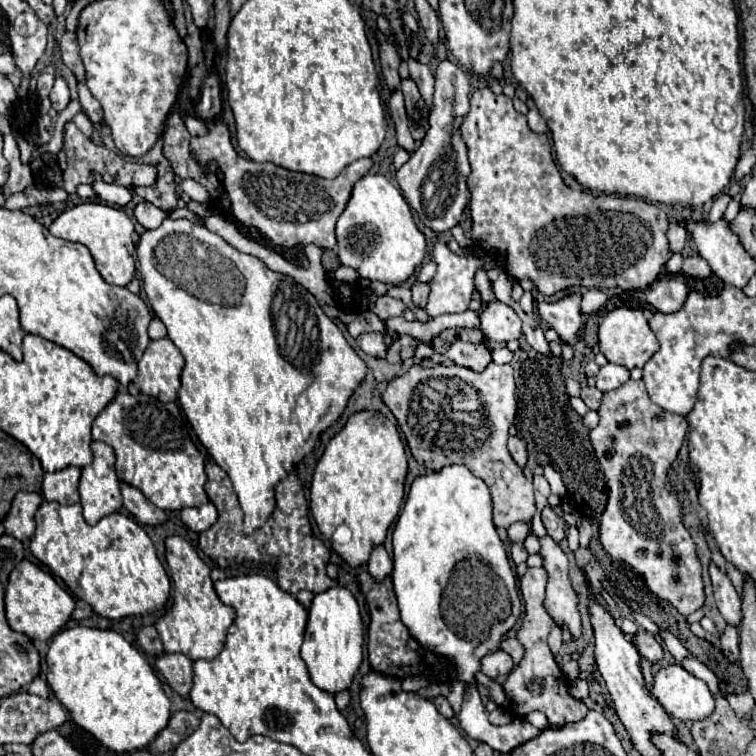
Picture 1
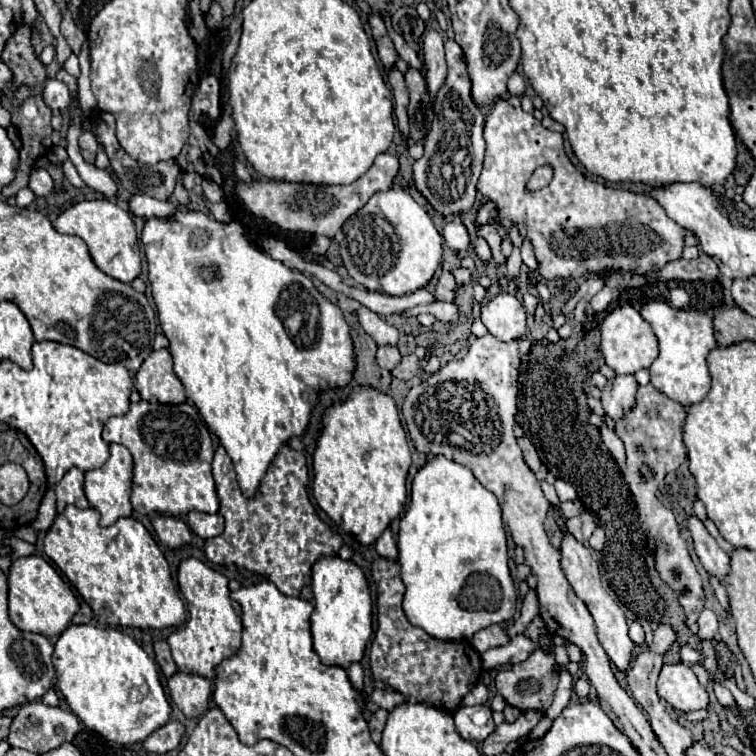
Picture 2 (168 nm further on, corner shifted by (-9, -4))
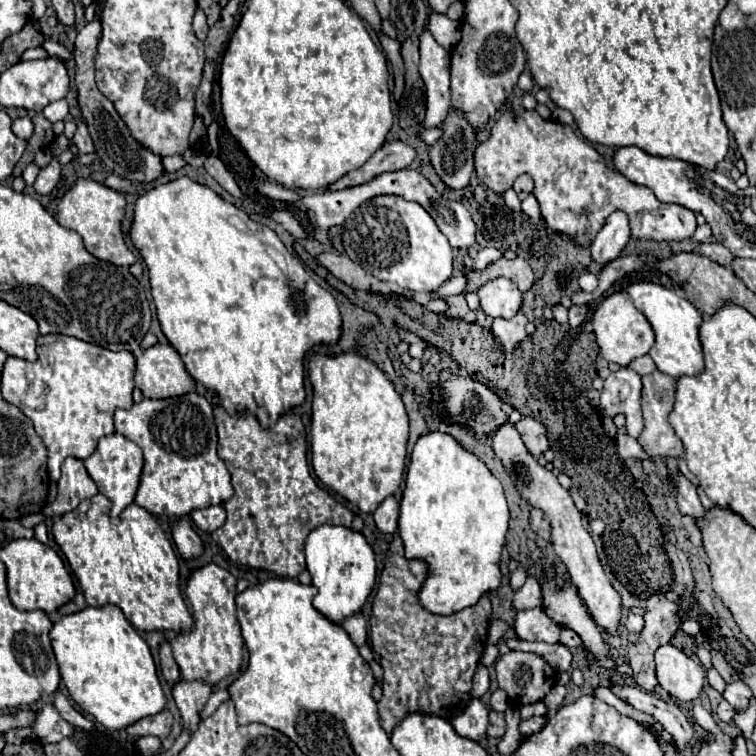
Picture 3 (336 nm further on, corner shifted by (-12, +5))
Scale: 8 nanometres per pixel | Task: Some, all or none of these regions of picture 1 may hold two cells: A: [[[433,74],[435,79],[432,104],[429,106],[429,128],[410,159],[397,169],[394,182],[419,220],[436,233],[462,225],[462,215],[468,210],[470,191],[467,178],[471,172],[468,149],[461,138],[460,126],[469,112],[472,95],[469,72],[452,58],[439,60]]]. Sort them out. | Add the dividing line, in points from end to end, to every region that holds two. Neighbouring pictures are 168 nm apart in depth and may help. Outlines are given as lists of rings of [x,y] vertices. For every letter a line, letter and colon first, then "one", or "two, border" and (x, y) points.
A: one

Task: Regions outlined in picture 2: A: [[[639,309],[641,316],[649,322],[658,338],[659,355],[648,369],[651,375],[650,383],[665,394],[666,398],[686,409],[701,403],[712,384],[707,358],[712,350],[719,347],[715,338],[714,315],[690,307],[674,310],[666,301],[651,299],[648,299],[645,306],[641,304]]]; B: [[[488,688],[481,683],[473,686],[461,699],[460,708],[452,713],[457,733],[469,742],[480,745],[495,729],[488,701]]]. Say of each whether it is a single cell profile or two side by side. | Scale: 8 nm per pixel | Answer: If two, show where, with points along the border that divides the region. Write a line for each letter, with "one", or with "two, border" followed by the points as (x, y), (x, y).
A: one
B: two, border (487, 704), (473, 705), (460, 706)

